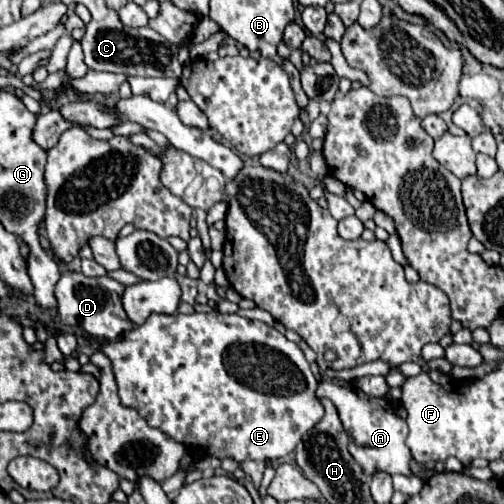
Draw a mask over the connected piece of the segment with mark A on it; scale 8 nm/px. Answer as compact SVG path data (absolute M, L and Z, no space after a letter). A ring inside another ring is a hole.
M328 380L318 384L316 396L328 398L336 406L340 420L344 424L344 430L352 442L352 446L348 450L356 458L356 462L364 468L366 474L374 474L376 470L384 470L388 474L412 476L412 472L410 472L412 454L406 446L408 426L406 426L406 420L402 420L388 402L384 402L380 398L366 396L358 388L344 388L344 386L338 386L338 384L328 382Z

